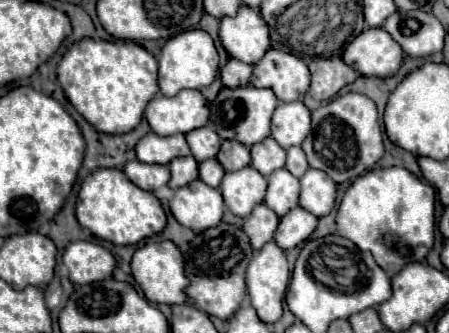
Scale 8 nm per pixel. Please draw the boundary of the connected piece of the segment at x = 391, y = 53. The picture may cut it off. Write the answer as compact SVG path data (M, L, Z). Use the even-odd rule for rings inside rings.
M368 27L354 37L352 43L348 43L342 57L360 75L390 77L400 69L404 51L386 29Z

